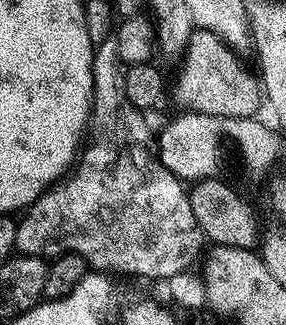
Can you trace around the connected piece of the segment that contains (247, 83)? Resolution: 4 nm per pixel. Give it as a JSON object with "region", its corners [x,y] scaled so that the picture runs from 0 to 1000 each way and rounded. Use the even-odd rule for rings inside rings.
{"region":[[[685,86],[636,178],[647,197],[629,234],[629,308],[647,335],[787,363],[881,363],[916,332],[916,258],[899,225],[839,188],[843,163],[762,105]]]}

